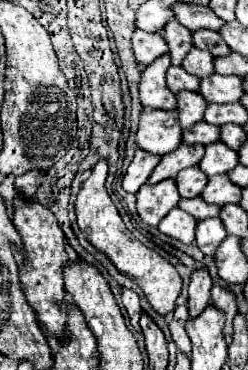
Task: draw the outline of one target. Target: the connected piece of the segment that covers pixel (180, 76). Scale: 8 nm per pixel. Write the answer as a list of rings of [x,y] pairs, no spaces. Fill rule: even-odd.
[[[170,67],[166,77],[168,77],[166,79],[168,81],[168,87],[174,93],[184,91],[184,89],[188,89],[188,91],[198,91],[200,89],[200,79],[194,77],[194,75],[188,75],[182,67]]]

